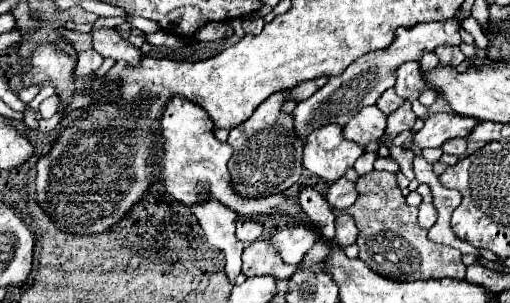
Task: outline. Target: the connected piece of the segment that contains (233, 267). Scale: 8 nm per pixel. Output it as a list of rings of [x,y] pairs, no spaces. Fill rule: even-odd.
[[[199,185],[197,193],[207,195],[207,199],[191,205],[191,211],[197,217],[199,225],[203,227],[207,241],[217,249],[223,249],[225,259],[227,259],[225,273],[231,279],[231,283],[235,283],[237,275],[241,273],[241,253],[245,247],[235,237],[237,215],[231,209],[227,209],[221,201],[213,199],[207,191],[207,185]]]

